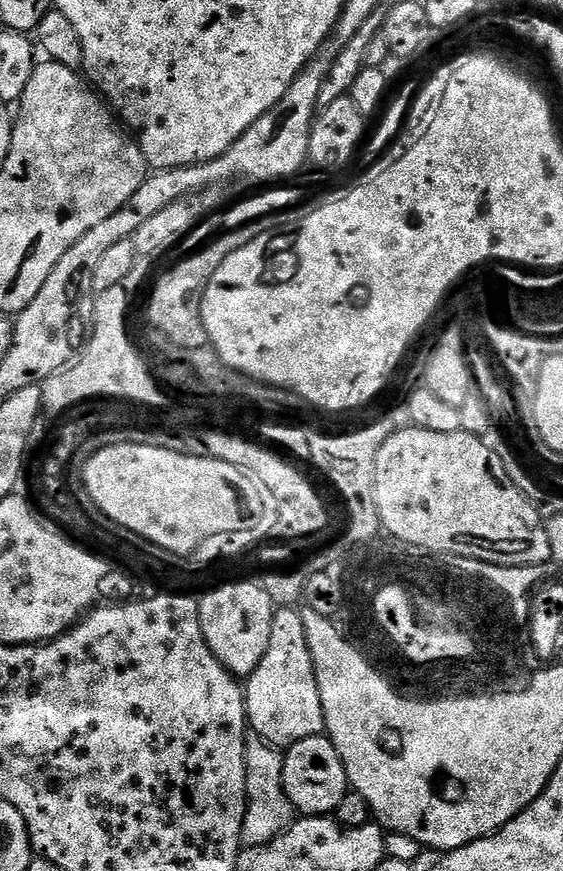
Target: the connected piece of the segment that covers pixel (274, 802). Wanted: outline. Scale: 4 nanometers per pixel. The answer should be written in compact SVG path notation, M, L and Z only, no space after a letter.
M252 734L245 739L244 753L246 754L246 794L248 805L242 822L241 845L258 848L268 844L278 834L288 829L294 819L294 809L282 782L284 758L281 749L273 748L259 736Z

